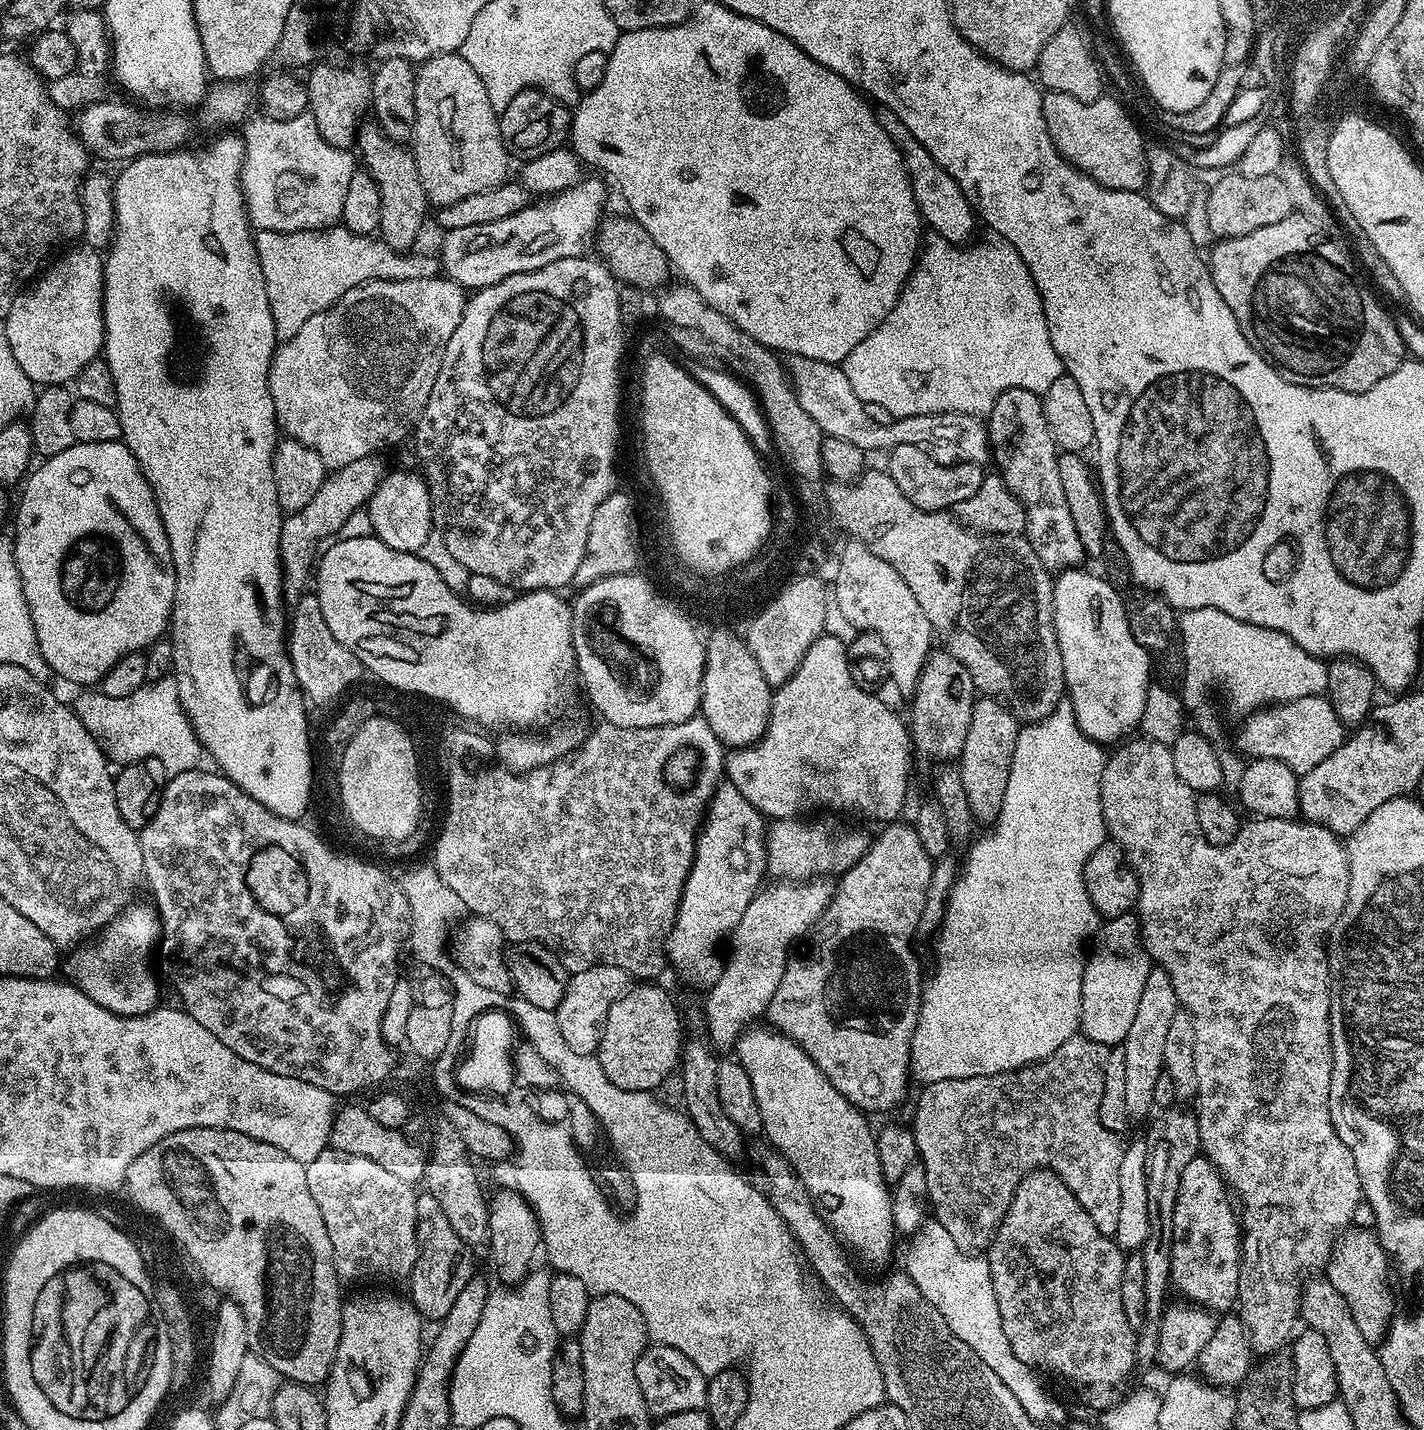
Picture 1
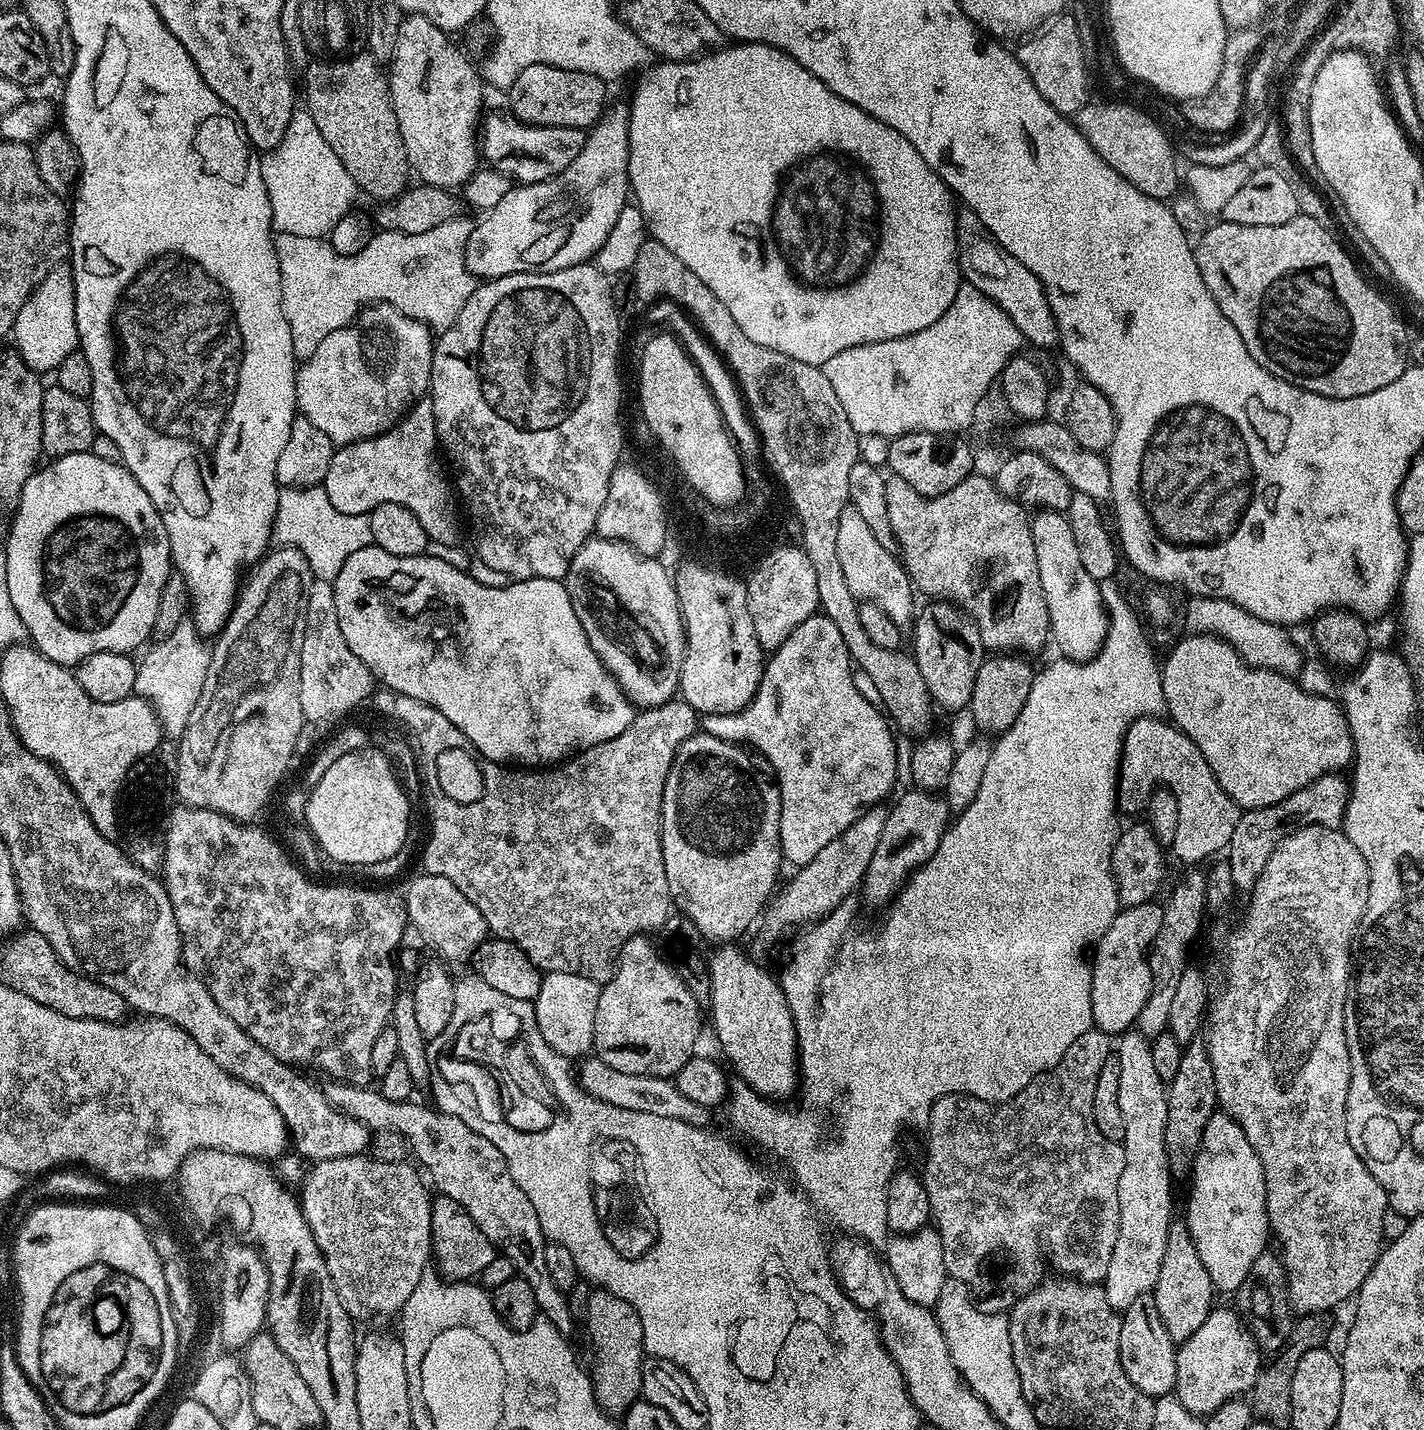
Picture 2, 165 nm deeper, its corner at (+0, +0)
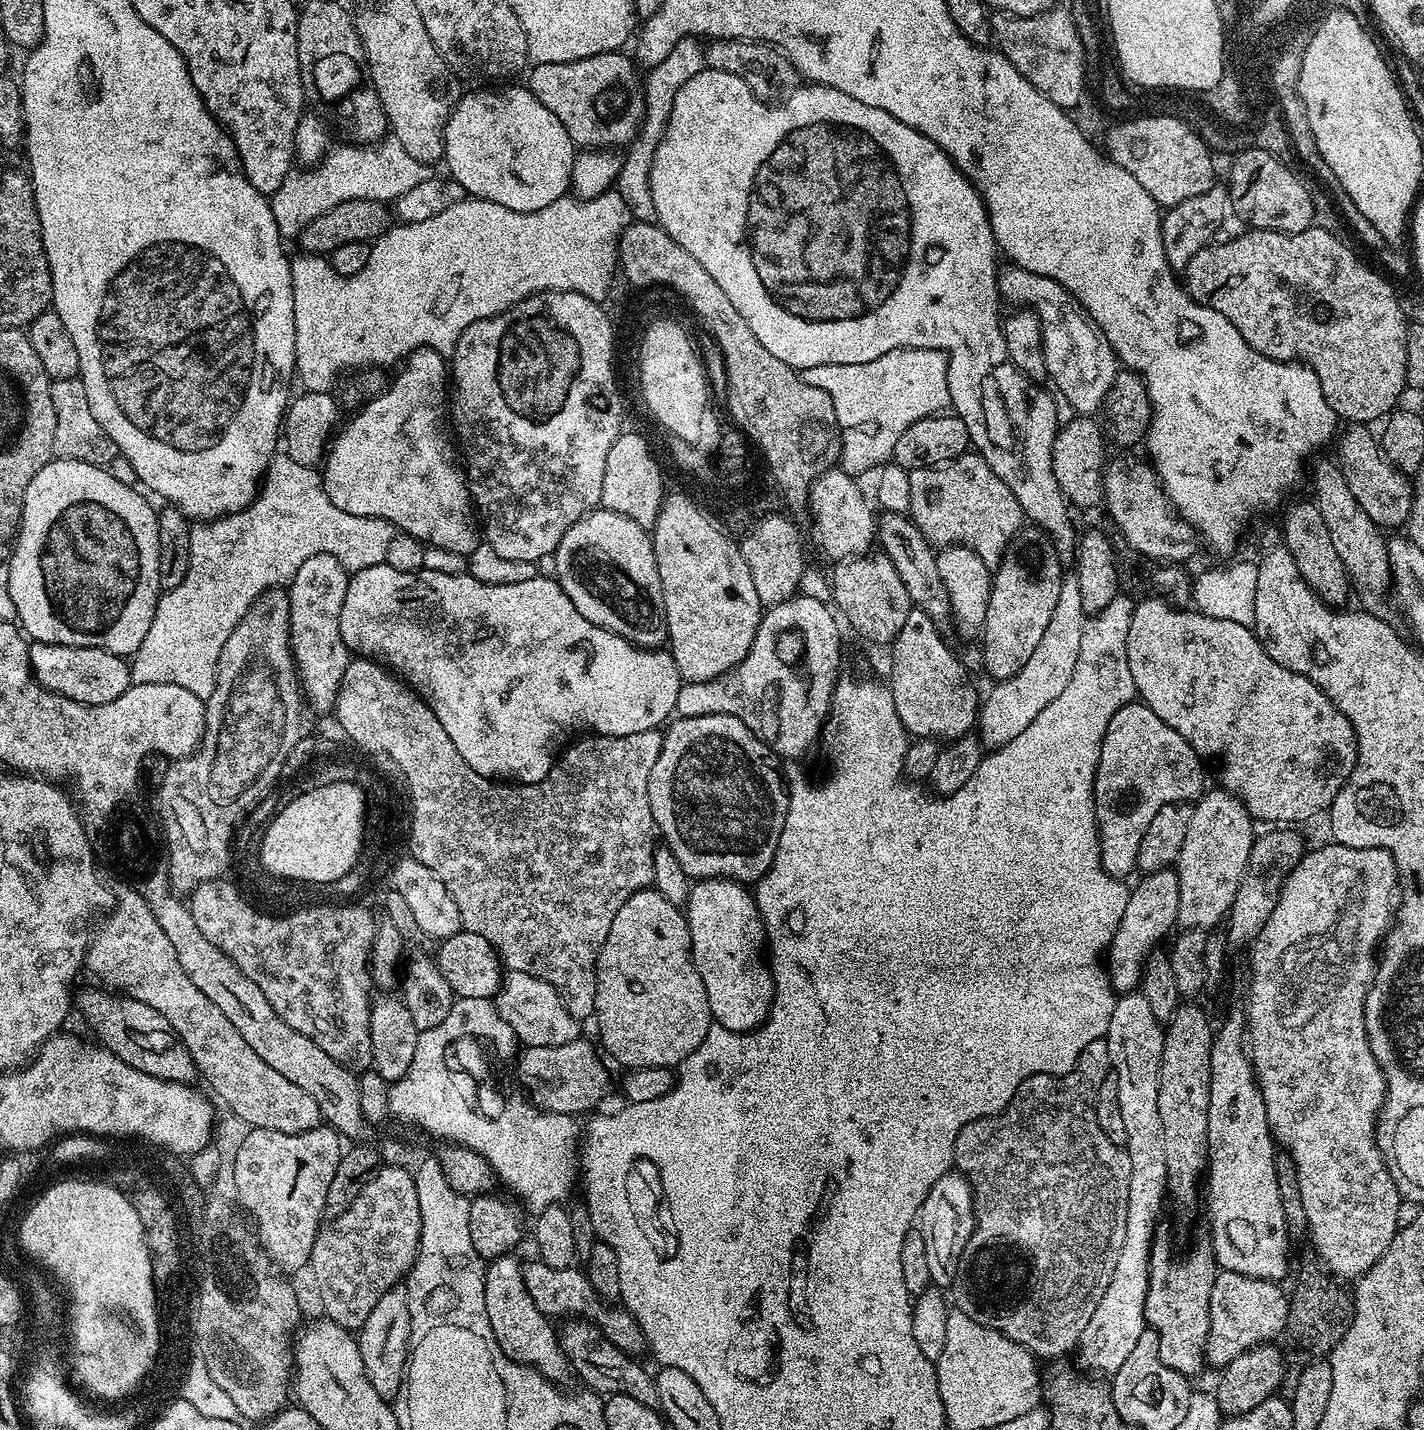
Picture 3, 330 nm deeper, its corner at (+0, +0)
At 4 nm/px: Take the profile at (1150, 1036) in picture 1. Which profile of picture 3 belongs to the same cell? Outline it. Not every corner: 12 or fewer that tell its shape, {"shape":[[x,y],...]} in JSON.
{"shape":[[1216,786],[1192,804],[1178,854],[1181,929],[1232,909],[1252,815]]}

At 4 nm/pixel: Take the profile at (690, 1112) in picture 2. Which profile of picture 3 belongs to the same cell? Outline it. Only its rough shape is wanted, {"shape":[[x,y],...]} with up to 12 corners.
{"shape":[[593,1041],[525,1047],[516,1068],[545,1113],[591,1113],[612,1084]]}

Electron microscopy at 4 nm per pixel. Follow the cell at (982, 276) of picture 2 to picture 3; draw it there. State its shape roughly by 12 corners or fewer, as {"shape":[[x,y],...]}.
{"shape":[[1008,262],[1005,305],[1038,314],[1048,380],[1099,413],[1116,351],[1054,278]]}

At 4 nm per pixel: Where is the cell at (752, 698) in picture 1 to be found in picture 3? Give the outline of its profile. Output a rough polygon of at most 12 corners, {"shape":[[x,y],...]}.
{"shape":[[688,500],[650,535],[681,681],[731,672],[762,615],[750,566]]}

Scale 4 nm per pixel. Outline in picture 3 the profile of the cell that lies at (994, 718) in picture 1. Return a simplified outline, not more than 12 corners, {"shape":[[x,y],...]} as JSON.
{"shape":[[1021,527],[994,569],[982,668],[1009,680],[1058,602],[1062,561]]}

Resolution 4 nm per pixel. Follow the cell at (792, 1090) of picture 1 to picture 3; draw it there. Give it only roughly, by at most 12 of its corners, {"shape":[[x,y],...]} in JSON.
{"shape":[[697,880],[686,915],[713,1021],[760,1027],[772,1009],[756,897]]}

